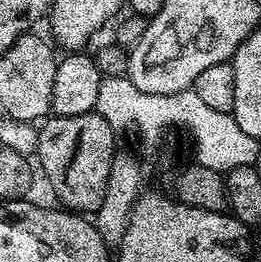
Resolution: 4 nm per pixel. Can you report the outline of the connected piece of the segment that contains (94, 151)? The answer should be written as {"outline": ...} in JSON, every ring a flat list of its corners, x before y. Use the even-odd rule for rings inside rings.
{"outline":[[95,113,87,115,58,115,49,118,39,128,35,154,40,155,40,167,52,186,52,191,61,199,63,206,73,213,95,213,106,196,106,185,110,176,112,156,117,152,117,132,106,121,106,117]]}

